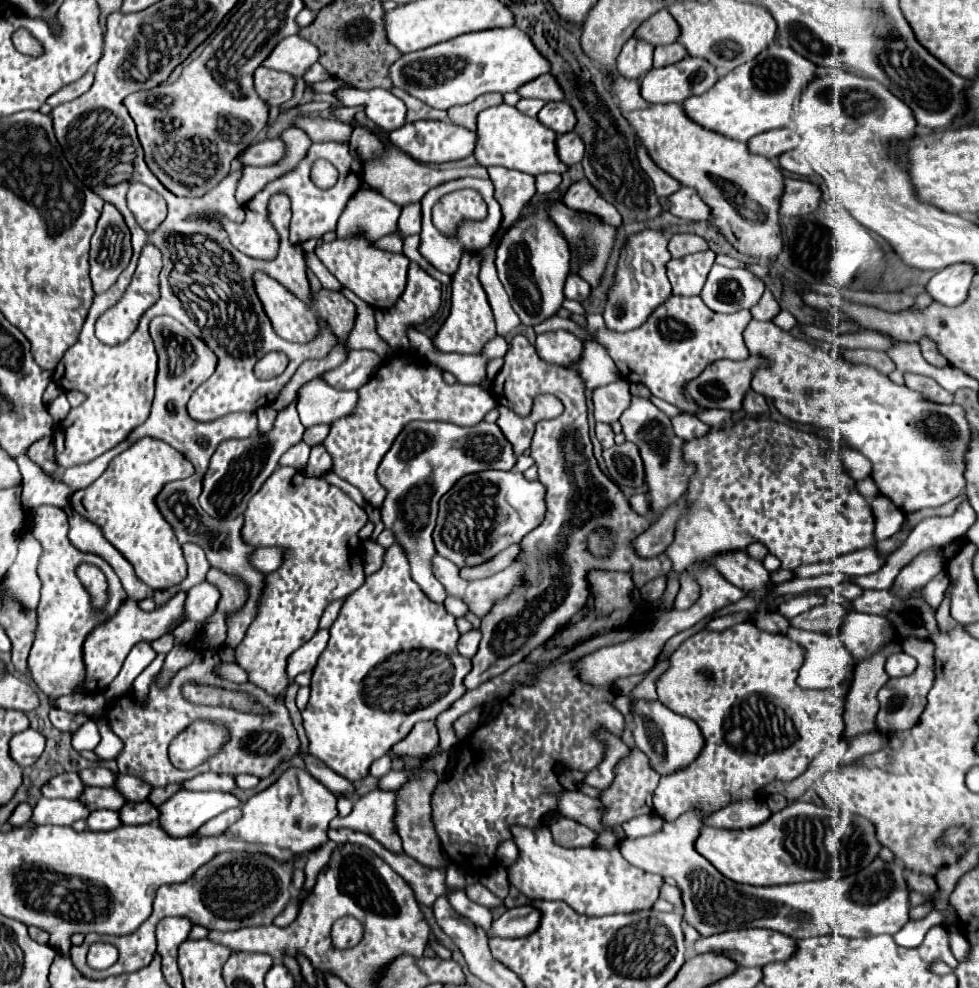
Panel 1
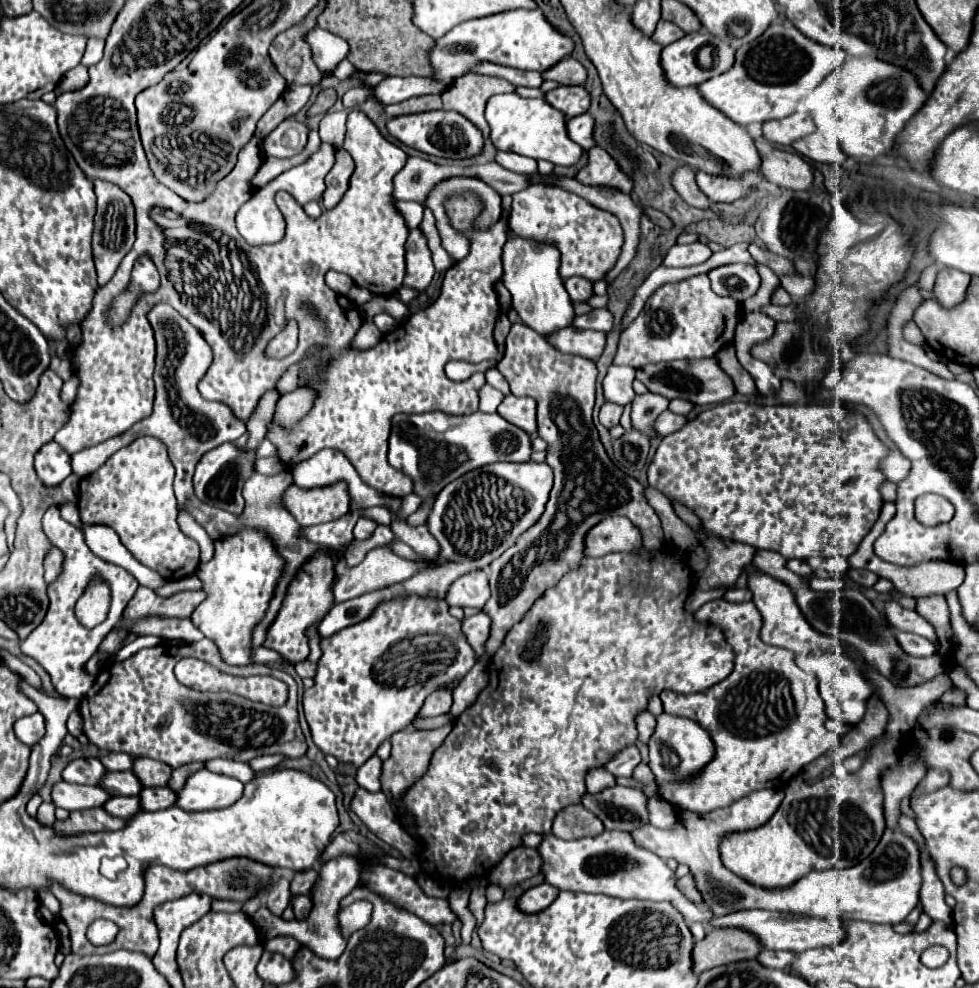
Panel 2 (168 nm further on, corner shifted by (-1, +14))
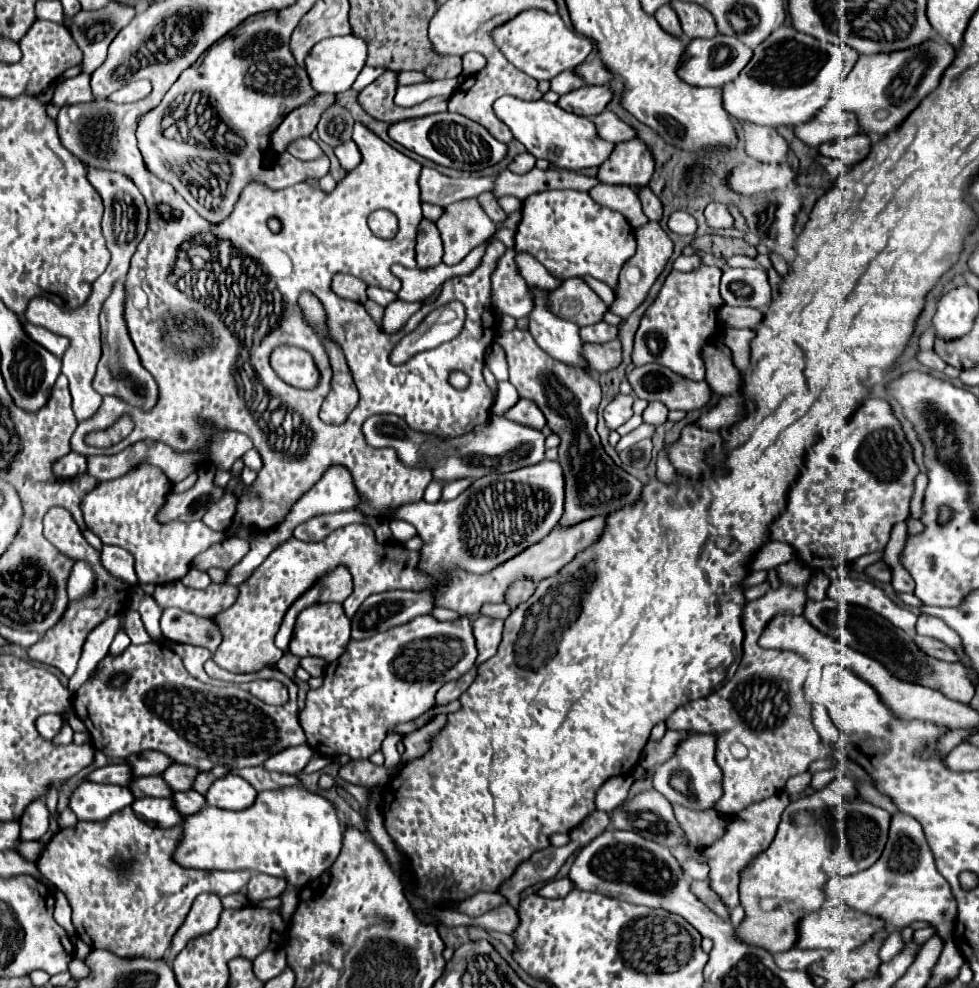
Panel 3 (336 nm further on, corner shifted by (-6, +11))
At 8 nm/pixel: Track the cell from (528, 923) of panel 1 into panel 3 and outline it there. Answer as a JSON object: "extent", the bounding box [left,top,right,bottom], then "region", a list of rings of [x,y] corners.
{"extent":[538,879,574,899],"region":[[[558,879],[558,881],[550,881],[546,883],[538,895],[540,897],[546,897],[546,899],[558,899],[558,897],[564,897],[568,891],[572,891],[574,885],[570,883],[570,879]]]}

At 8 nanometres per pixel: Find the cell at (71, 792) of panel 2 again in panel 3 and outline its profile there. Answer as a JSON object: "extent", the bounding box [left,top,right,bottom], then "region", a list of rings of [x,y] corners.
{"extent":[70,783,134,821],"region":[[[82,783],[70,797],[70,809],[82,821],[102,821],[134,801],[128,787]]]}

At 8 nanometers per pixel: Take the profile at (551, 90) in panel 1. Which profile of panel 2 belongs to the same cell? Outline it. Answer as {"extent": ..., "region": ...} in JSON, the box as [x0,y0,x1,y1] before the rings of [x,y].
{"extent":[543,58,587,84],"region":[[[563,58],[555,68],[543,74],[545,80],[555,80],[559,84],[583,84],[587,80],[587,70],[575,58]]]}

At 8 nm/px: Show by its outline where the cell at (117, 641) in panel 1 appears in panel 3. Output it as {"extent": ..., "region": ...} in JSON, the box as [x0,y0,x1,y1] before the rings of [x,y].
{"extent":[152,581,238,617],"region":[[[174,581],[174,583],[156,585],[152,597],[162,609],[178,607],[182,611],[200,617],[212,617],[228,609],[236,601],[238,589],[232,585],[210,585],[208,589],[188,589],[180,581]]]}

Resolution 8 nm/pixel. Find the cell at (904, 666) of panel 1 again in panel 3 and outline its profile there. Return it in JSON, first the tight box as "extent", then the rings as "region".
{"extent":[914,635,958,661],"region":[[[916,635],[916,637],[914,637],[914,643],[920,645],[920,649],[922,649],[924,653],[928,653],[930,657],[936,657],[936,659],[940,659],[940,661],[958,661],[956,653],[954,653],[948,645],[944,645],[942,641],[938,641],[938,639]]]}

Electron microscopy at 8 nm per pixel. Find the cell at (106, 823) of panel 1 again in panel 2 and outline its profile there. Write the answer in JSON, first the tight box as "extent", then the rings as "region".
{"extent":[103,796,141,820],"region":[[[113,796],[107,806],[103,806],[109,814],[115,814],[119,818],[131,820],[135,814],[141,812],[141,798],[139,796]]]}

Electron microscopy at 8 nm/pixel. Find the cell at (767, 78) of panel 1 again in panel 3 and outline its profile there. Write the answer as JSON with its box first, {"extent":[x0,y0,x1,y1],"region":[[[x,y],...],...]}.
{"extent":[722,25,858,127],"region":[[[782,25],[754,49],[752,59],[740,71],[736,81],[722,87],[724,109],[732,117],[754,125],[782,123],[790,127],[806,123],[828,101],[832,87],[850,73],[856,59],[858,53],[846,43],[822,43],[816,37]]]}

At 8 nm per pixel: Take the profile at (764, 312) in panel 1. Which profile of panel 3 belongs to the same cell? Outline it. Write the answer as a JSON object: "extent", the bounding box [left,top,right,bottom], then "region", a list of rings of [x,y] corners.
{"extent":[728,255,760,267],"region":[[[736,255],[736,257],[732,257],[730,261],[728,261],[728,265],[730,267],[760,267],[760,263],[756,261],[756,259],[752,259],[752,257],[746,257],[746,255]]]}

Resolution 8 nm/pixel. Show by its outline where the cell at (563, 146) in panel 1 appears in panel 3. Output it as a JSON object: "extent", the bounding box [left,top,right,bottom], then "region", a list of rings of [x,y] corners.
{"extent":[592,111,634,143],"region":[[[604,111],[596,117],[592,117],[592,123],[596,125],[596,133],[612,143],[622,143],[634,139],[634,129],[628,127],[624,121],[620,121],[612,111]]]}

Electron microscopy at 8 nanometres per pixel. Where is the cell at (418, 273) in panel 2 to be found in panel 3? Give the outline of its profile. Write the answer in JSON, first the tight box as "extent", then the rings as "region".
{"extent":[416,219,442,269],"region":[[[422,219],[416,239],[416,263],[418,269],[430,269],[442,263],[442,239],[432,221]]]}

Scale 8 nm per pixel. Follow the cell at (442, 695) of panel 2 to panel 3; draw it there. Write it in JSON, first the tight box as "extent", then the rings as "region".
{"extent":[436,667,476,705],"region":[[[476,667],[472,671],[468,671],[464,677],[456,679],[456,681],[450,681],[448,685],[442,685],[440,693],[436,693],[436,705],[448,705],[450,701],[458,699],[470,687],[470,683],[474,679],[476,679]]]}

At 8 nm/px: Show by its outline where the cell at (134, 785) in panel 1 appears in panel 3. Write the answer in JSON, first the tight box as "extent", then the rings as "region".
{"extent":[160,763,198,791],"region":[[[172,763],[164,771],[164,775],[160,775],[160,777],[164,777],[164,781],[168,781],[172,791],[188,791],[192,787],[192,781],[194,781],[196,775],[198,775],[198,769],[194,769],[190,765]]]}

